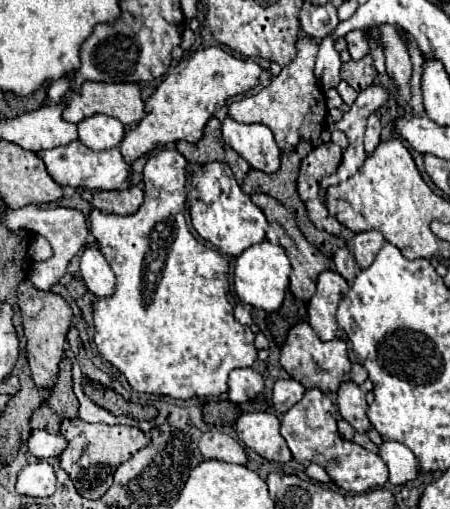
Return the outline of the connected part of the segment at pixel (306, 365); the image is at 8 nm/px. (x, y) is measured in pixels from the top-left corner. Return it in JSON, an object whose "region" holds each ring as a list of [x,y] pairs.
{"region":[[[302,322],[288,332],[286,344],[282,346],[280,364],[288,372],[288,376],[298,380],[304,388],[320,388],[326,394],[336,392],[342,382],[348,382],[350,380],[350,368],[352,368],[346,342],[344,340],[322,342],[308,322]]]}

